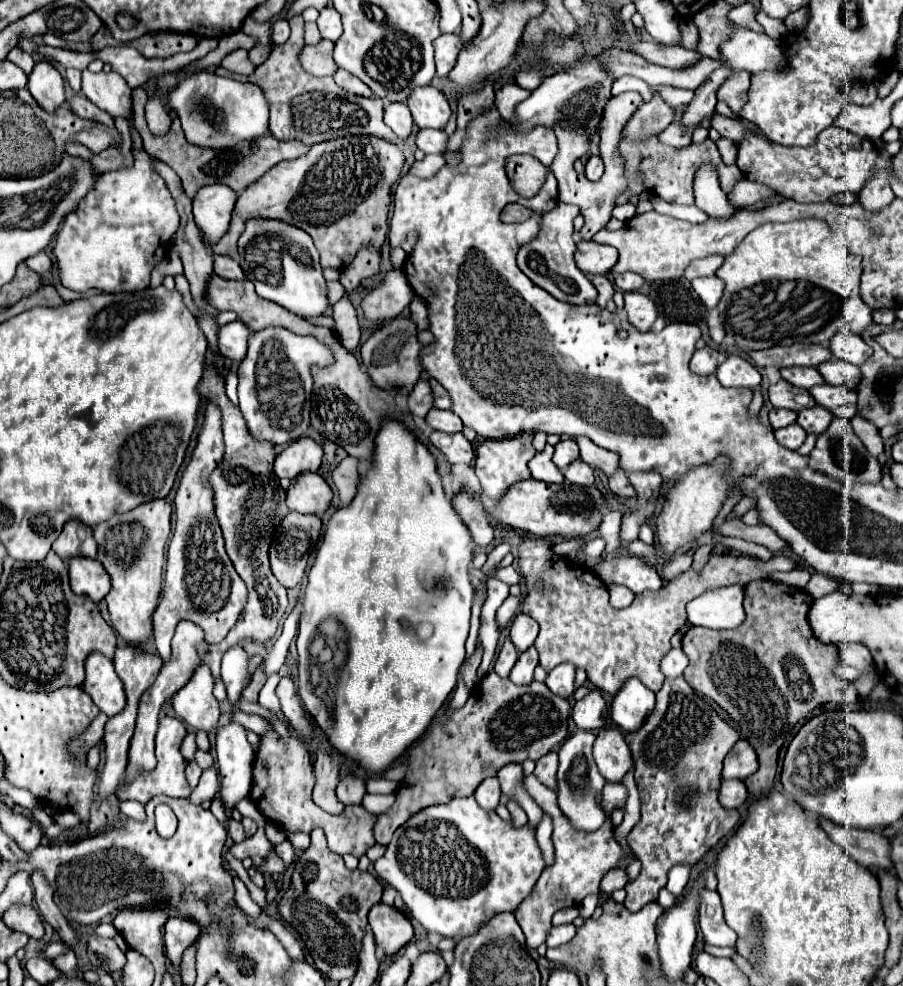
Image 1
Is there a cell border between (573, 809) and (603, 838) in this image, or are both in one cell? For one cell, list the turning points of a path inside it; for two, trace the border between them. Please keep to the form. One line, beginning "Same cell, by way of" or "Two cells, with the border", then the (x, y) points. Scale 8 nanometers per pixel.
Two cells, with the border (556, 791), (559, 808), (571, 821), (571, 824), (577, 830), (594, 832), (606, 820), (604, 810), (601, 808), (602, 791), (606, 783)

